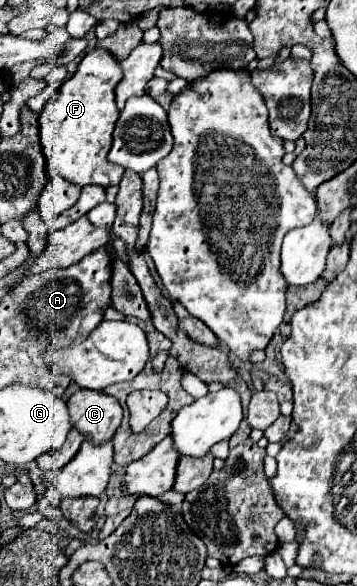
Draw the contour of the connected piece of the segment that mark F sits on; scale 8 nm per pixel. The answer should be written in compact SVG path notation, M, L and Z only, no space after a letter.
M95 48L85 54L77 72L63 82L57 96L45 106L39 116L39 138L49 178L63 178L81 188L87 184L107 188L121 182L125 170L107 160L111 132L119 118L119 110L115 108L115 84L121 74L119 62Z

